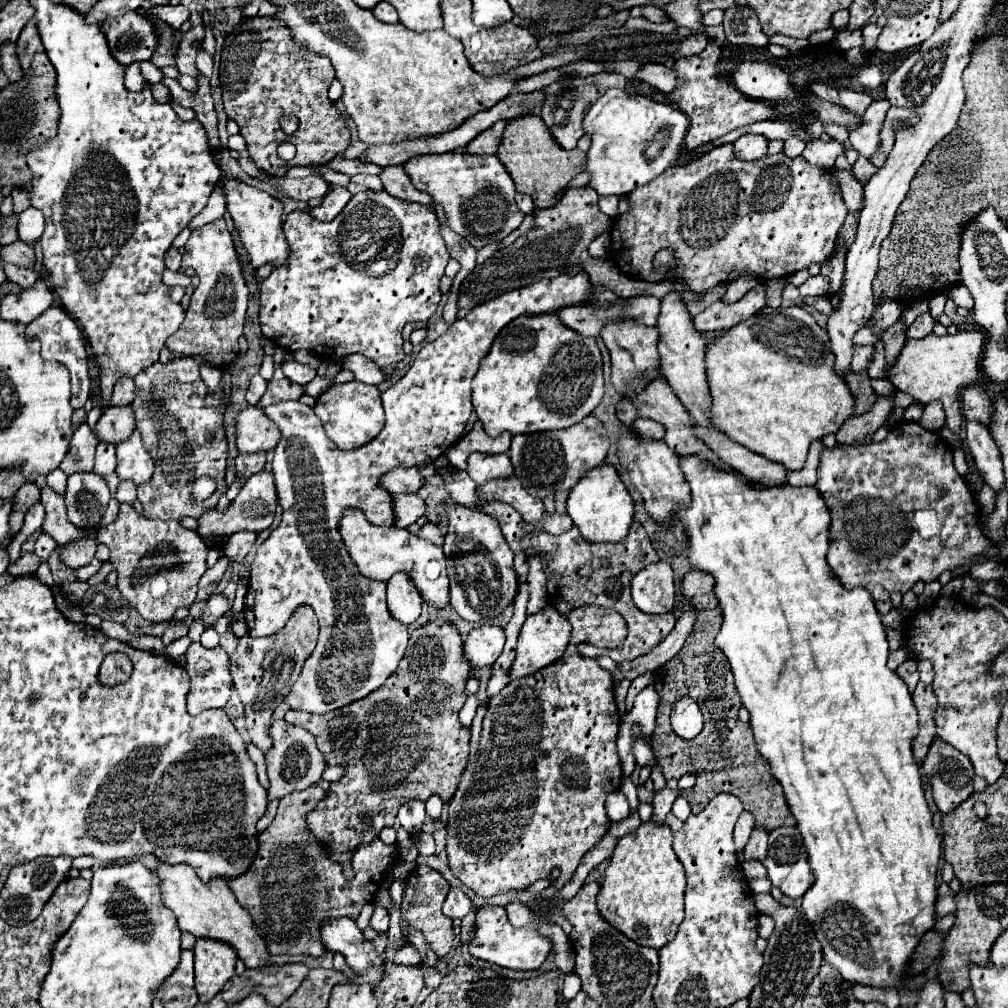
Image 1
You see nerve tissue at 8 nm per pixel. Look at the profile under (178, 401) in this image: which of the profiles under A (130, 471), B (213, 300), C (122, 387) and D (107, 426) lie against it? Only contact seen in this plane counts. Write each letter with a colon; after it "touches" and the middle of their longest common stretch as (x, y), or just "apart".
A: touches (149, 454)
B: touches (181, 355)
C: touches (134, 390)
D: touches (134, 415)

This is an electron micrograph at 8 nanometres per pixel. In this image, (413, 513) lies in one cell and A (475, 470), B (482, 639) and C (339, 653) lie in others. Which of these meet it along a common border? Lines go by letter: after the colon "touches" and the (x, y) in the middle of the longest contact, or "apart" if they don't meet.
A: apart
B: apart
C: touches (393, 510)

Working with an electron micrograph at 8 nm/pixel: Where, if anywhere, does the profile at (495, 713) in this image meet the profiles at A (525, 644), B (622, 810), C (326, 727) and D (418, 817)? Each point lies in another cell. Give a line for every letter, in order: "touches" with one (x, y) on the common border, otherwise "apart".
A: touches (543, 667)
B: touches (606, 804)
C: touches (458, 780)
D: apart

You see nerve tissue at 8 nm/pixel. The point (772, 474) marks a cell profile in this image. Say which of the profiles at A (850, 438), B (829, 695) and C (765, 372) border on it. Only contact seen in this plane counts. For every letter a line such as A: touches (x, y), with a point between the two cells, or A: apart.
A: apart
B: touches (772, 486)
C: touches (752, 450)

